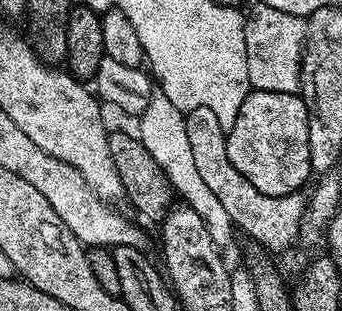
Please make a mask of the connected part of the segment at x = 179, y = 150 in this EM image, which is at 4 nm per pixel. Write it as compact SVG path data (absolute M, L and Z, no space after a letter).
M158 84L152 85L149 105L138 119L137 137L146 151L153 156L153 160L165 172L178 197L180 194L182 197L180 199L205 220L213 242L220 248L227 248L233 240L235 227L232 224L232 218L222 207L221 200L210 191L210 187L206 186L205 180L198 173L197 164L194 163L193 148L190 147L189 134L185 127L186 118L186 113L177 108Z

